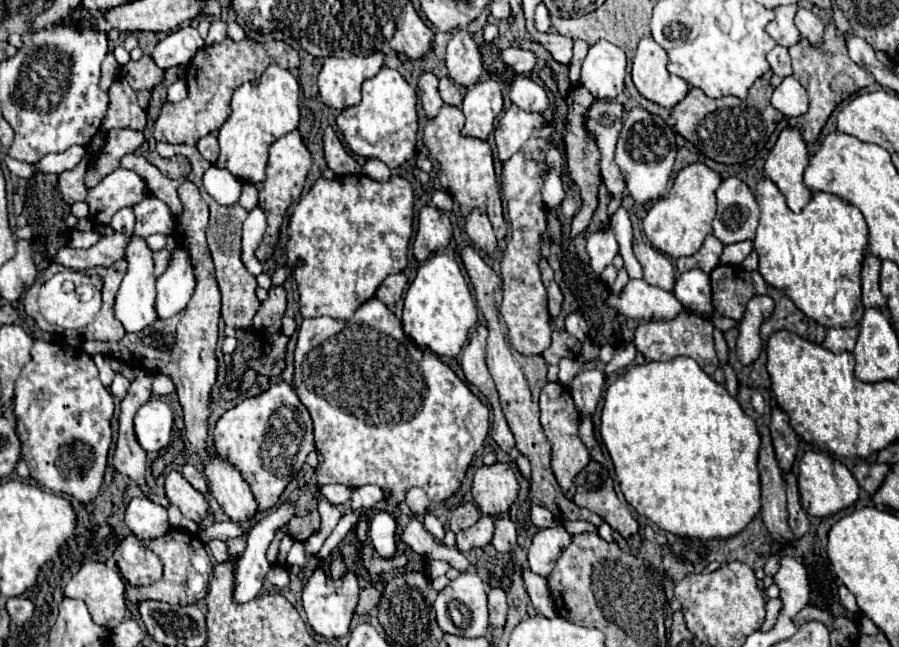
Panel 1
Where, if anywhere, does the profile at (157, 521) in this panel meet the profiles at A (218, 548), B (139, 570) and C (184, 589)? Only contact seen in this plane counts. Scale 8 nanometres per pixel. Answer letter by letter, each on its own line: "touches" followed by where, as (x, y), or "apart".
A: apart
B: touches (137, 537)
C: touches (159, 536)

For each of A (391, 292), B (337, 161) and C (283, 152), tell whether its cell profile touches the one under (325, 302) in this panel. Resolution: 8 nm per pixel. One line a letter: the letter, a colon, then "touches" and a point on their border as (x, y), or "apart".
A: touches (384, 279)
B: touches (348, 175)
C: touches (298, 201)

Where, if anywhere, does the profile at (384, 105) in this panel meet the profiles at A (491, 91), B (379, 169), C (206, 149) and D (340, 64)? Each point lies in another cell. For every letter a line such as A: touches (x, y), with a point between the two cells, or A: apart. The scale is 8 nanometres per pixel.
A: apart
B: touches (381, 161)
C: apart
D: touches (360, 89)

